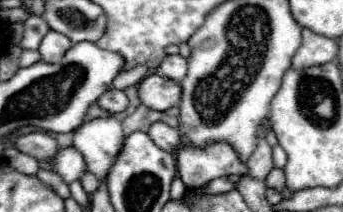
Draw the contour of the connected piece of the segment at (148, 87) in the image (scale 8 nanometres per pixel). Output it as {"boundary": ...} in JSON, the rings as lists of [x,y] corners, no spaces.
{"boundary":[[[157,73],[147,75],[139,87],[139,99],[141,99],[141,103],[145,103],[147,107],[157,109],[157,111],[177,107],[179,99],[181,99],[179,83],[173,79],[163,79]]]}

